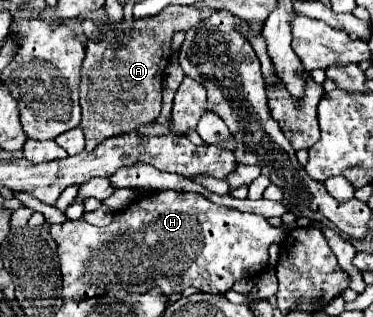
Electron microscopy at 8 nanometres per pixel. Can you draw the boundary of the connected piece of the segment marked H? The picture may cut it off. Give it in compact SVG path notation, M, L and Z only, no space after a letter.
M159 191L151 197L133 201L125 211L115 213L107 227L89 225L85 219L67 219L61 225L51 225L51 237L57 243L59 267L63 275L63 301L83 301L107 291L137 291L147 293L159 287L165 295L181 293L189 285L207 293L225 293L239 279L255 279L267 267L269 245L281 243L287 237L283 225L273 227L263 215L241 213L223 205L215 205L197 193Z

